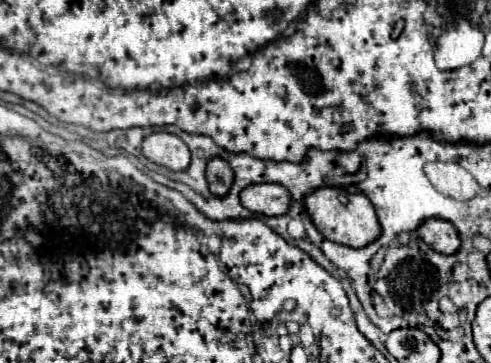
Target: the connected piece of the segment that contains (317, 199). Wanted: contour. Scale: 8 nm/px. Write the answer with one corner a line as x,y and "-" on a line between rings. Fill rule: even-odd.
322,187
304,197
304,207
314,221
314,225
322,231
322,235
334,243
360,249
368,243
374,243
382,235
382,227
376,219
376,211
366,195
348,195
348,205
340,203
340,191
334,187

